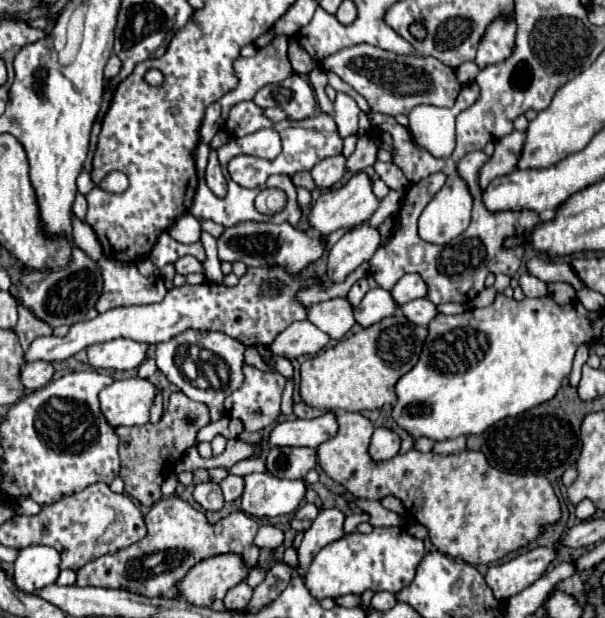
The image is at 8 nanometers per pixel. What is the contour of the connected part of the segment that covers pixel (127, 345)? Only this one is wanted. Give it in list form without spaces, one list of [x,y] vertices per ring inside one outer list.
[[[113,339],[87,347],[89,363],[95,369],[135,369],[145,361],[149,345],[129,339]]]

